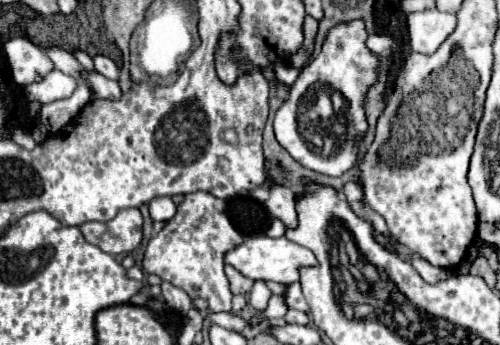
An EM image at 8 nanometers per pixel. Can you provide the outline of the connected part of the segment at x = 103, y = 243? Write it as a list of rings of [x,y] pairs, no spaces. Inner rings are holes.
[[[138,208],[120,210],[110,222],[86,222],[80,226],[84,238],[108,254],[134,252],[142,242],[142,214]]]

